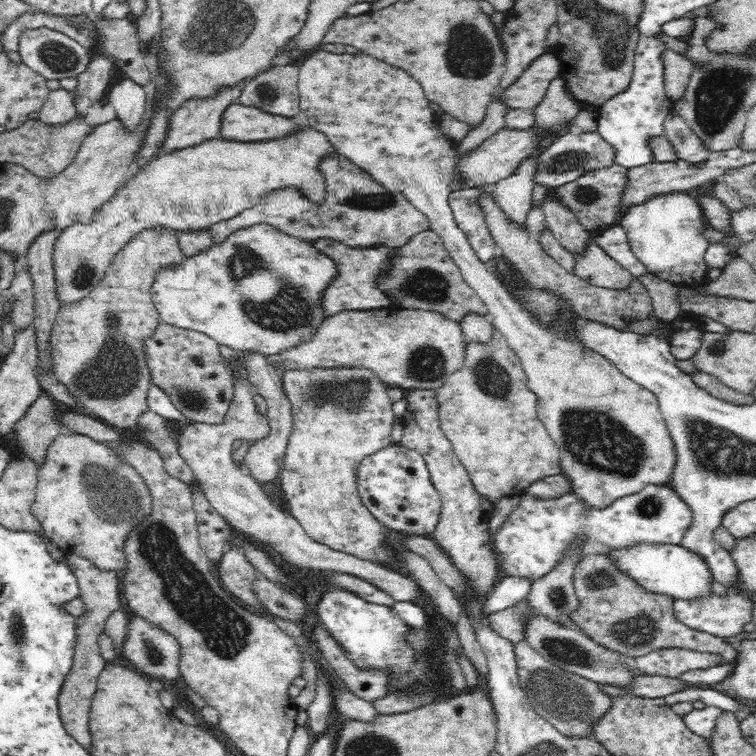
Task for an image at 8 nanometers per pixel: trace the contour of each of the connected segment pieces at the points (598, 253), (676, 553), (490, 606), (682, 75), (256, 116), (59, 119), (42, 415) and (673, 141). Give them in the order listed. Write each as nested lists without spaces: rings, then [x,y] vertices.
[[[591,238],[580,252],[573,252],[574,266],[570,271],[579,281],[610,290],[626,288],[630,279],[628,271],[613,260],[602,247]]]
[[[679,545],[658,546],[658,548],[638,546],[638,548],[628,550],[628,552],[625,550],[624,552],[610,552],[610,555],[616,557],[618,565],[622,569],[628,569],[650,591],[666,593],[676,597],[676,599],[693,597],[712,591],[708,581],[711,576],[707,574],[705,566],[695,556],[681,550]]]
[[[499,579],[494,582],[485,598],[484,606],[487,611],[495,613],[514,606],[521,606],[528,594],[530,584],[515,579]]]
[[[662,49],[657,56],[663,77],[662,86],[669,99],[677,99],[683,92],[691,66],[672,49]]]
[[[232,102],[221,112],[218,138],[236,142],[257,141],[281,135],[297,125],[288,118],[266,114],[253,105]]]
[[[60,88],[49,92],[44,106],[38,111],[37,121],[52,128],[68,124],[74,118],[72,93]]]
[[[42,391],[40,398],[30,406],[26,416],[14,426],[11,439],[17,443],[20,452],[32,459],[39,468],[46,462],[51,440],[60,434],[55,424],[54,404],[50,395]]]
[[[676,113],[666,115],[662,128],[678,159],[701,161],[709,155],[704,141]]]

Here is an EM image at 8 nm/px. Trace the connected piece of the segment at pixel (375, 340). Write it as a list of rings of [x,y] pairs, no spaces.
[[[404,308],[342,311],[330,315],[308,344],[263,358],[281,376],[295,371],[353,367],[368,370],[380,382],[404,391],[435,390],[448,375],[462,369],[466,343],[459,324],[441,312]]]

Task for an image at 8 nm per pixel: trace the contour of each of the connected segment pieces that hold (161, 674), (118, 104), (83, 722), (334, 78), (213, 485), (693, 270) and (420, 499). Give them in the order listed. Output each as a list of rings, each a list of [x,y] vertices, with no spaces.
[[[134,613],[132,616],[128,616],[127,624],[128,629],[120,654],[120,657],[124,659],[123,664],[127,664],[126,667],[129,670],[142,675],[146,679],[160,680],[162,683],[176,682],[178,684],[182,678],[182,671],[180,671],[180,668],[183,666],[182,660],[184,660],[184,653],[182,653],[180,641],[178,641],[172,633],[168,633],[166,629],[160,627],[158,623],[146,619],[146,617],[140,615],[140,613]]]
[[[126,78],[111,88],[107,98],[114,106],[116,116],[124,119],[128,127],[133,127],[140,120],[146,98],[142,85]]]
[[[65,555],[63,564],[76,581],[77,598],[81,600],[81,612],[73,618],[75,634],[73,656],[70,668],[57,696],[58,719],[60,719],[60,723],[62,723],[67,734],[70,734],[84,748],[88,748],[88,744],[90,744],[88,733],[89,700],[96,692],[97,676],[102,667],[107,664],[105,658],[101,657],[98,637],[103,632],[104,624],[110,618],[110,614],[122,610],[122,606],[124,606],[124,602],[122,602],[122,578],[125,570],[100,569],[89,560],[78,555]]]
[[[316,50],[312,55],[308,56],[302,65],[299,67],[299,81],[297,90],[300,91],[300,108],[306,114],[308,122],[316,130],[328,137],[328,140],[336,147],[337,152],[343,155],[346,159],[350,160],[360,169],[370,174],[371,177],[380,186],[386,187],[392,193],[402,193],[412,206],[416,207],[418,213],[424,218],[424,223],[429,226],[431,232],[434,232],[444,244],[446,251],[449,253],[450,258],[456,264],[456,267],[461,271],[464,280],[468,283],[468,287],[484,302],[487,308],[489,320],[508,340],[508,344],[519,355],[519,359],[524,366],[524,373],[528,376],[528,386],[532,388],[532,392],[538,394],[540,398],[540,420],[544,422],[546,430],[550,432],[553,442],[560,448],[560,460],[562,460],[561,472],[571,482],[571,488],[578,495],[582,496],[590,506],[598,509],[606,508],[615,501],[624,499],[625,497],[638,494],[644,488],[653,484],[654,486],[665,484],[668,480],[669,474],[672,472],[673,467],[673,444],[669,438],[669,434],[659,413],[659,404],[657,403],[657,396],[650,392],[647,388],[632,382],[627,376],[620,373],[608,360],[600,356],[597,352],[588,348],[584,344],[578,342],[566,342],[558,338],[550,328],[544,326],[538,318],[535,318],[528,309],[517,301],[517,298],[510,292],[510,289],[500,281],[498,277],[474,251],[474,247],[469,244],[466,234],[460,229],[458,221],[454,216],[450,204],[451,192],[454,190],[454,176],[453,176],[453,162],[457,157],[457,146],[452,140],[446,138],[445,134],[439,128],[439,117],[434,109],[431,107],[431,100],[427,98],[420,81],[412,76],[408,69],[400,67],[400,65],[392,65],[388,61],[380,60],[378,57],[365,53],[364,51],[356,52],[356,54],[336,54],[329,53],[323,50]]]
[[[236,380],[228,422],[222,426],[201,423],[186,426],[178,438],[178,452],[193,470],[193,475],[204,483],[208,502],[232,527],[274,544],[274,547],[280,549],[282,555],[288,557],[288,560],[322,572],[350,573],[368,579],[376,583],[378,587],[386,589],[394,597],[395,602],[411,603],[428,598],[426,591],[416,581],[400,573],[398,569],[385,569],[376,564],[350,560],[348,554],[320,541],[315,541],[306,534],[298,519],[282,509],[277,510],[270,503],[264,488],[260,487],[254,476],[244,475],[233,468],[231,465],[232,444],[236,440],[251,443],[264,440],[268,436],[272,436],[272,427],[270,427],[267,411],[262,411],[258,407],[256,392],[252,386],[245,382],[241,384],[239,380]]]
[[[674,192],[668,196],[658,196],[638,205],[631,205],[619,225],[627,233],[633,252],[651,269],[656,277],[683,286],[704,284],[704,252],[708,245],[698,235],[702,226],[700,207],[687,192]]]
[[[392,444],[360,460],[354,477],[360,503],[380,524],[402,533],[432,536],[441,498],[419,452],[402,444]]]

